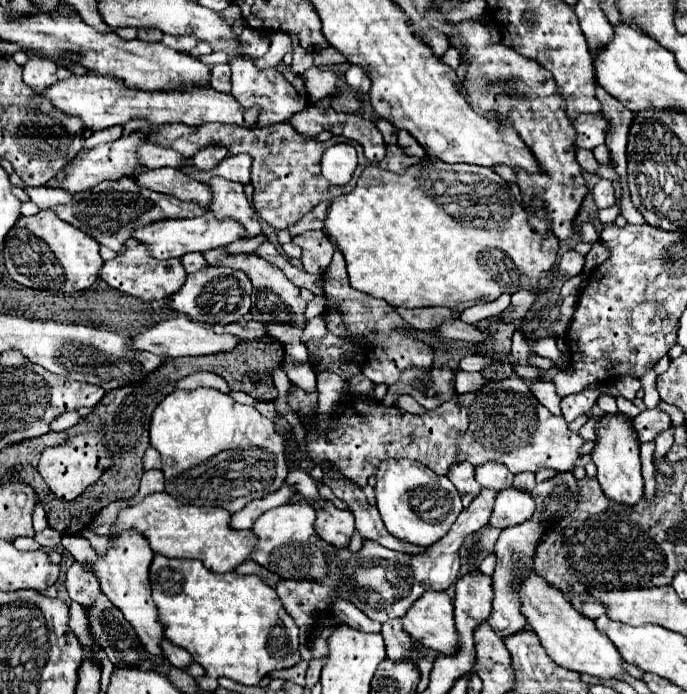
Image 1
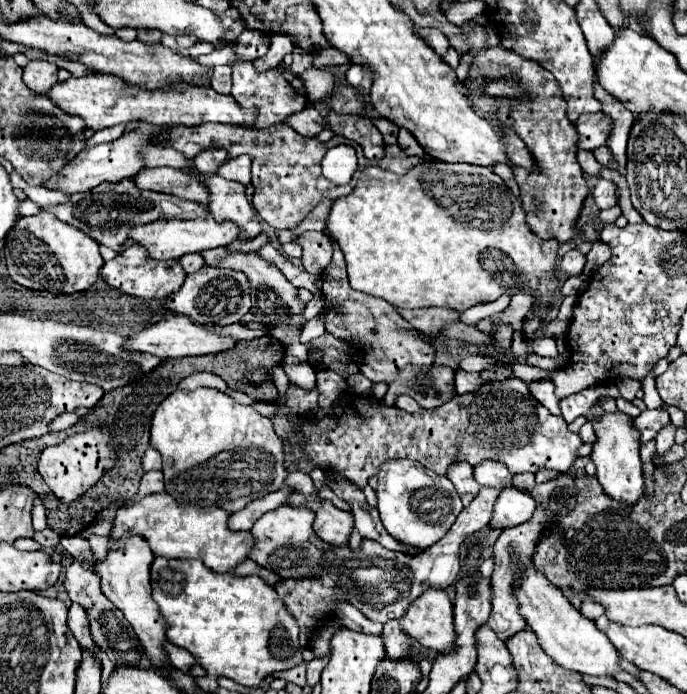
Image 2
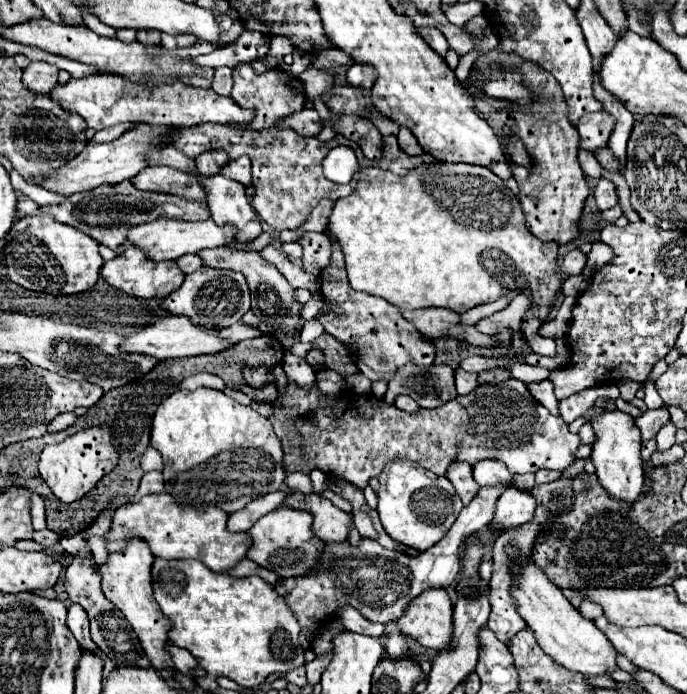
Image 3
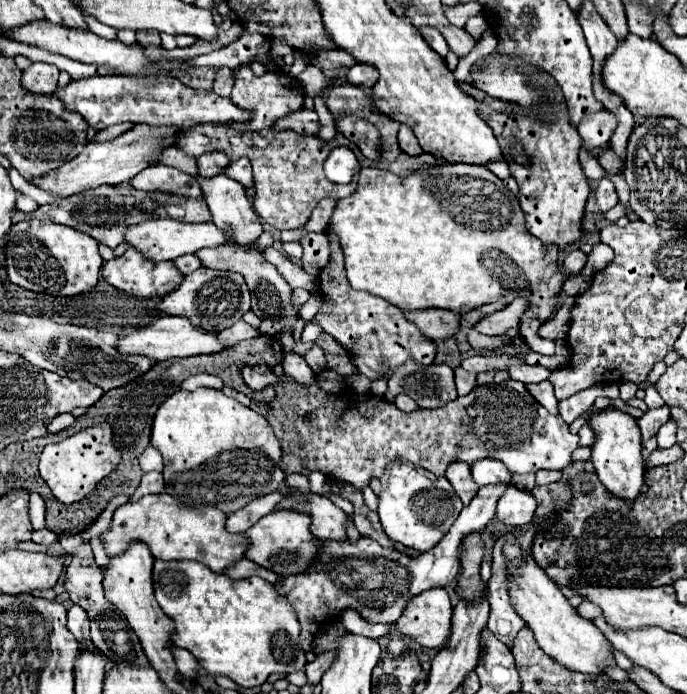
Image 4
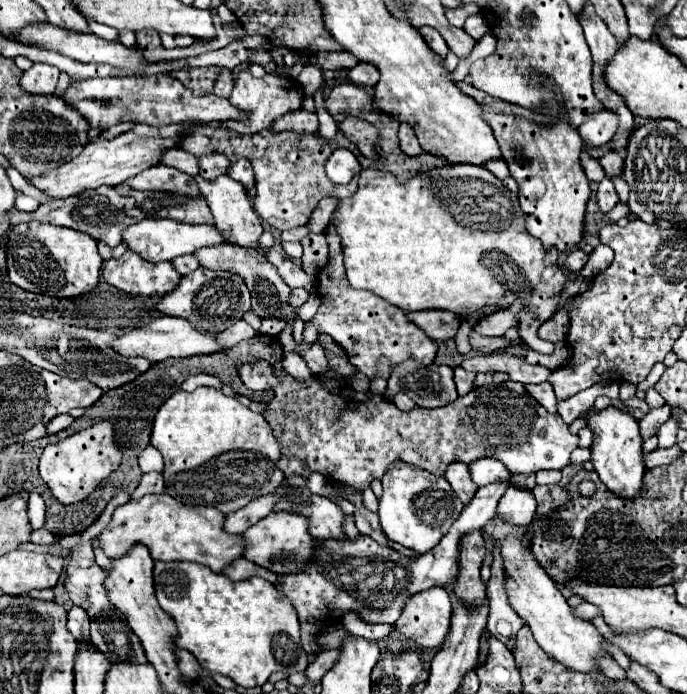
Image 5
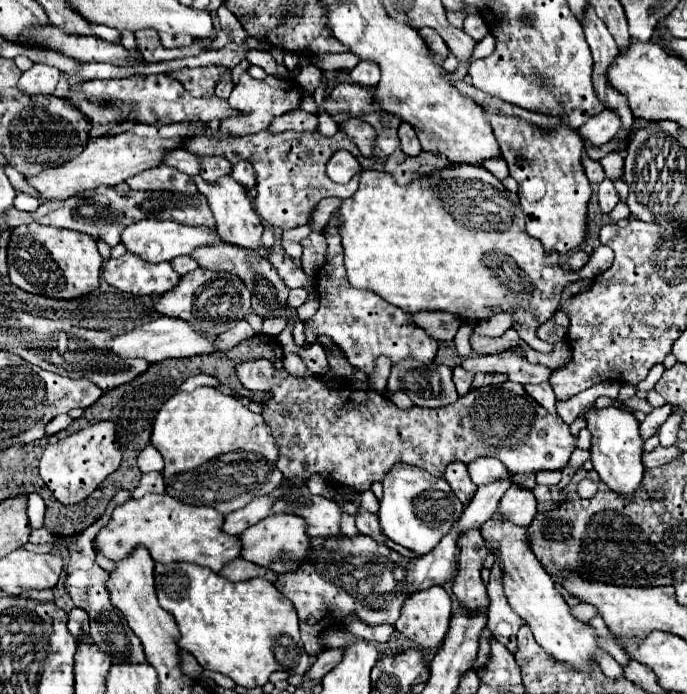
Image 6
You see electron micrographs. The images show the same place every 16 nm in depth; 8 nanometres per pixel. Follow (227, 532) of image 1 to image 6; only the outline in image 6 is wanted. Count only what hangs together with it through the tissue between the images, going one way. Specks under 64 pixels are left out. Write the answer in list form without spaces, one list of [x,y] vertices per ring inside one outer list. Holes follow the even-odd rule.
[[[148,494],[140,500],[130,498],[128,502],[116,506],[108,524],[96,534],[96,550],[100,550],[108,560],[122,560],[132,554],[136,546],[144,546],[154,562],[190,562],[206,566],[220,572],[228,560],[240,556],[240,538],[222,532],[220,524],[224,516],[214,508],[188,506],[174,500],[168,494]]]

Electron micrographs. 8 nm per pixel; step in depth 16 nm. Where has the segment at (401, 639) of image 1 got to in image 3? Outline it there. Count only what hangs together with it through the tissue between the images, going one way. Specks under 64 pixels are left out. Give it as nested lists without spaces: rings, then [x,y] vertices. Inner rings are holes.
[[[388,622],[388,624],[386,624],[384,646],[386,646],[386,652],[388,652],[392,658],[400,658],[400,656],[404,656],[404,654],[410,652],[408,640],[406,640],[406,636],[400,634],[396,622]]]

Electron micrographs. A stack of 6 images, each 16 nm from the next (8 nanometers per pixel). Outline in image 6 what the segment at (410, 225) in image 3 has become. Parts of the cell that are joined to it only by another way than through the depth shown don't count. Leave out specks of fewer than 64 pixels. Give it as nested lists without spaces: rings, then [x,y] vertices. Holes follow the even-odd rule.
[[[462,164],[458,168],[466,168],[466,180],[462,180],[464,172],[458,172],[458,180],[454,180],[452,184],[446,184],[444,180],[440,180],[440,188],[430,184],[430,180],[416,180],[416,184],[410,184],[410,188],[398,188],[398,184],[386,174],[386,172],[376,172],[376,170],[364,170],[362,172],[362,180],[360,180],[360,188],[356,190],[356,194],[352,198],[346,198],[344,204],[340,206],[340,214],[342,214],[342,226],[340,226],[340,234],[342,234],[342,246],[344,246],[344,262],[346,262],[346,270],[348,270],[348,280],[354,288],[366,288],[372,290],[374,294],[378,294],[380,298],[384,298],[386,302],[406,310],[406,312],[432,312],[432,310],[440,310],[440,312],[450,312],[454,316],[460,316],[460,320],[490,320],[492,316],[500,314],[500,312],[508,312],[512,314],[514,320],[514,330],[518,332],[518,336],[528,342],[534,350],[540,352],[552,352],[552,344],[538,340],[536,336],[536,328],[546,322],[558,308],[560,308],[560,296],[566,284],[576,282],[580,278],[584,278],[584,270],[578,272],[570,272],[570,270],[562,270],[562,266],[558,264],[558,254],[550,254],[546,256],[540,240],[528,236],[526,228],[524,228],[524,212],[520,208],[518,196],[514,194],[512,200],[512,192],[504,188],[504,184],[494,178],[488,170],[478,168],[478,166],[468,166]]]

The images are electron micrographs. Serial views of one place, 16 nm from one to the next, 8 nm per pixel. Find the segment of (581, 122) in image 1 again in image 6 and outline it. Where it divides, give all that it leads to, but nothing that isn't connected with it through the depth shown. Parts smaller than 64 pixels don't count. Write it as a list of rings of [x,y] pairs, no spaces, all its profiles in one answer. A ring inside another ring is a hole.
[[[604,110],[596,116],[592,116],[592,120],[588,120],[578,132],[582,134],[584,140],[588,140],[594,146],[602,146],[608,140],[612,140],[616,136],[616,132],[620,130],[620,116],[614,110]]]

